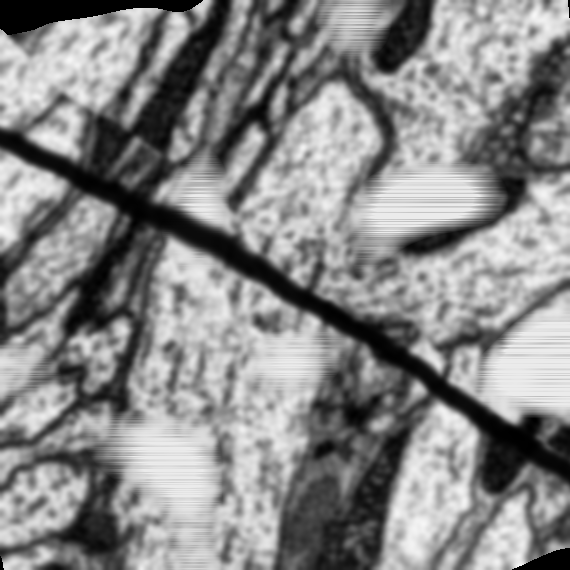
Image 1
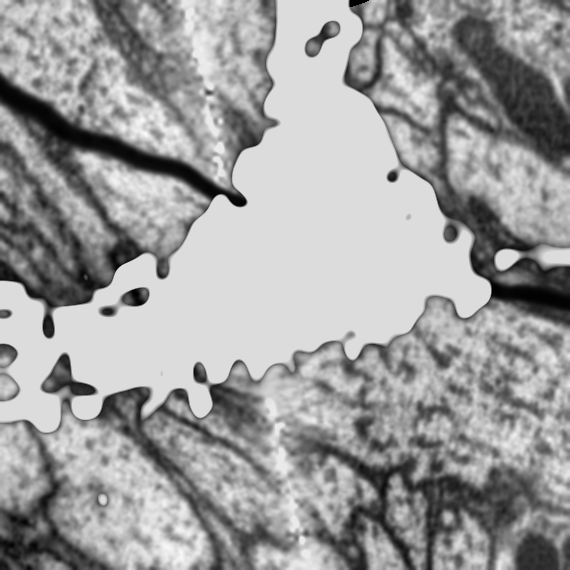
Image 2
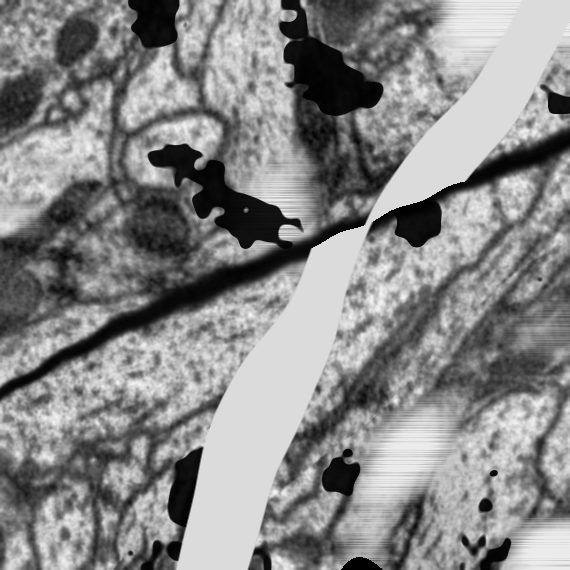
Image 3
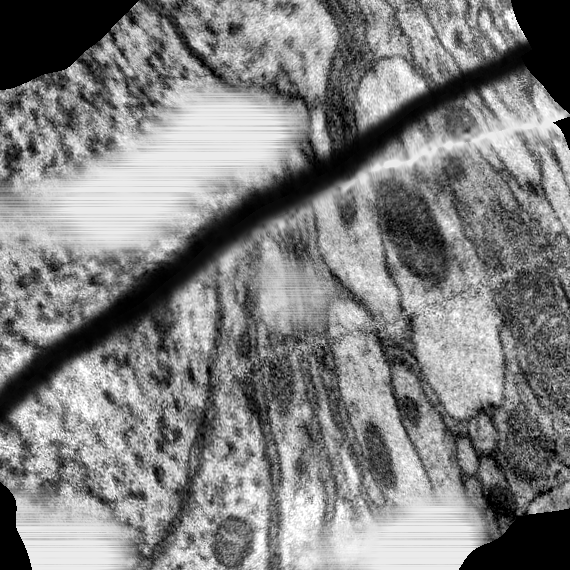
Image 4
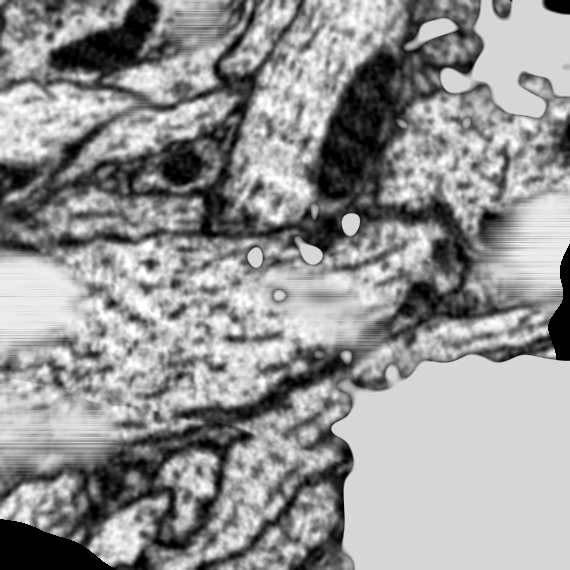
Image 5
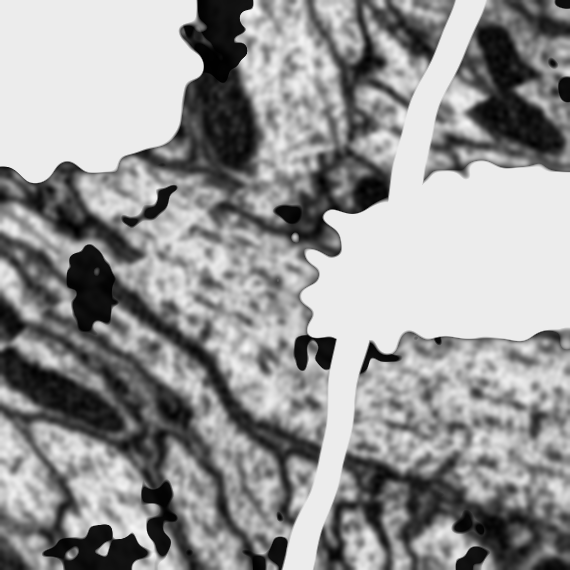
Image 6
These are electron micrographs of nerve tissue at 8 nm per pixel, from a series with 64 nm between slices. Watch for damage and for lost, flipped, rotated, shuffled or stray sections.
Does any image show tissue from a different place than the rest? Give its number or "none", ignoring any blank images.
4

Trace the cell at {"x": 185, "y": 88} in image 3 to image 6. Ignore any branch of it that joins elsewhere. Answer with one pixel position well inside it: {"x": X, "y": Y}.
{"x": 409, "y": 76}

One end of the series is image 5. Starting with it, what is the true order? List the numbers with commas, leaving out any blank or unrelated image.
5, 6, 1, 2, 3

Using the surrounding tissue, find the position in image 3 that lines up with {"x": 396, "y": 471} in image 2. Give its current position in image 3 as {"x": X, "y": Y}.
{"x": 136, "y": 437}

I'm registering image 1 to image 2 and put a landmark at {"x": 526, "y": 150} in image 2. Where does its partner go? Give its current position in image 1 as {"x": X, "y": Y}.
{"x": 481, "y": 444}

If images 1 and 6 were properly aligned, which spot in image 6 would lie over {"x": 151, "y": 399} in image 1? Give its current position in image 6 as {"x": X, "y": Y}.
{"x": 384, "y": 438}

